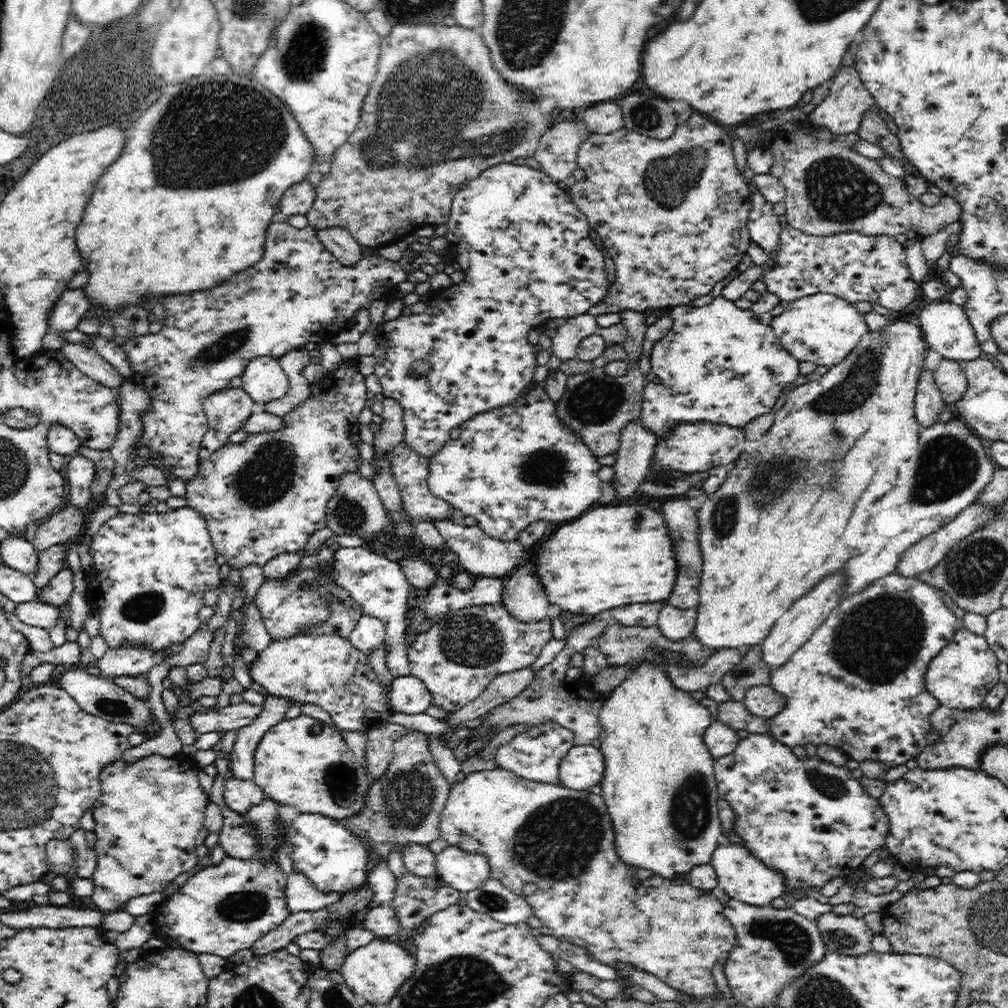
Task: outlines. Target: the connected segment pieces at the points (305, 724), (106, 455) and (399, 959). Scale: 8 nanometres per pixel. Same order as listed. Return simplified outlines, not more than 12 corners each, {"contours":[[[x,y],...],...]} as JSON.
{"contours":[[[300,715],[266,730],[253,782],[344,819],[369,790],[342,733]],[[82,444],[77,454],[93,460],[96,471],[91,494],[100,503],[114,476],[110,450]],[[375,938],[341,964],[368,1004],[389,1004],[415,971],[415,955]]]}

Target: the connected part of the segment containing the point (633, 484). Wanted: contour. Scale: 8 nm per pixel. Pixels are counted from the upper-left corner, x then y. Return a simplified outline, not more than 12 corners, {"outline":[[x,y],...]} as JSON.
{"outline":[[622,428],[612,480],[618,498],[645,481],[657,435]]}

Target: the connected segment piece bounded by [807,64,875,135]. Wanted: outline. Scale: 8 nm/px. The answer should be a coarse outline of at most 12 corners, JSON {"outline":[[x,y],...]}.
{"outline":[[854,64],[840,67],[807,117],[834,135],[856,133],[874,99]]}

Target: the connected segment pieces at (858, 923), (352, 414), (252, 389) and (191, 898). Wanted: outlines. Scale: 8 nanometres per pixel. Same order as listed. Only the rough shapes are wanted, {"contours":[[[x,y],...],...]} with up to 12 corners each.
{"contours":[[[830,911],[814,922],[827,952],[873,950],[864,919]],[[348,363],[201,460],[187,506],[226,564],[326,526],[370,393]],[[257,356],[241,389],[260,404],[282,398],[289,378],[279,359]],[[275,861],[207,862],[153,915],[159,936],[229,957],[291,912]]]}

